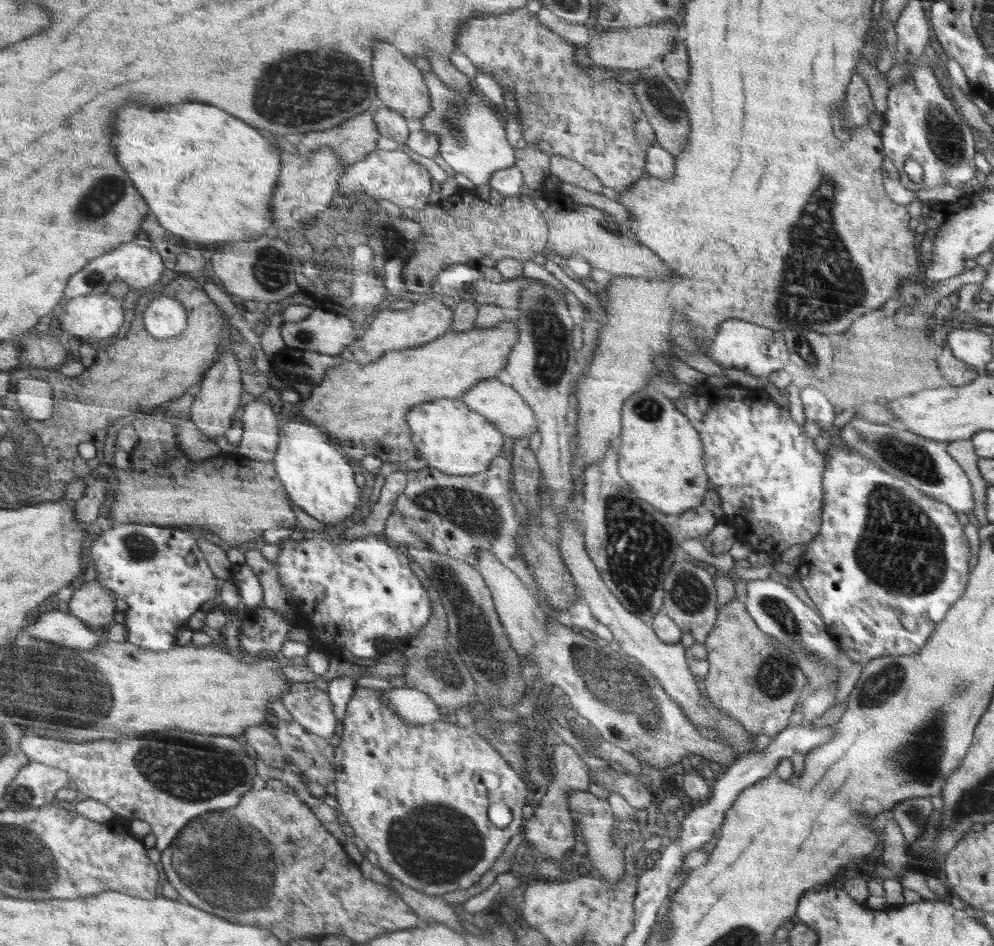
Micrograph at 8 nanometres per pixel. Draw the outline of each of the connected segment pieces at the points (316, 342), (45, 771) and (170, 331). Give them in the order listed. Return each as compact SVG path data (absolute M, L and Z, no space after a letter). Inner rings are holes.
M314 309L304 320L283 321L279 328L286 347L335 355L356 340L351 320L338 313Z
M30 761L8 787L5 800L12 810L42 808L54 803L58 792L70 787L70 773L43 762Z
M162 293L151 302L145 327L155 338L180 336L189 327L189 312L183 302Z

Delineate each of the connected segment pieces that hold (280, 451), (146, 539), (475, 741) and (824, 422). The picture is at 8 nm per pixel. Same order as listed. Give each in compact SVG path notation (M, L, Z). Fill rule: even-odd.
M297 418L284 425L272 464L293 503L300 506L308 516L323 522L327 528L352 516L360 502L360 490L354 482L352 466L328 444L326 433L322 434L316 425L308 421Z
M155 524L116 525L101 533L89 548L89 560L97 568L97 578L104 586L114 591L114 595L123 603L126 613L126 625L130 629L130 642L162 652L177 645L177 632L188 626L190 618L200 612L208 600L220 598L220 582L209 560L201 549L199 540L192 532L182 527L159 526ZM194 554L197 564L190 566L188 556Z
M355 687L355 691L348 701L345 717L343 720L344 734L341 741L335 747L335 766L336 776L335 786L337 788L337 801L339 802L339 811L347 818L347 831L360 840L364 840L364 844L376 854L379 867L387 874L399 880L402 884L416 889L418 892L427 894L428 896L441 896L446 892L454 892L455 890L466 890L474 886L480 880L480 874L488 872L490 866L496 862L496 858L504 852L508 840L521 832L522 826L522 808L526 804L526 796L529 796L524 782L518 778L518 773L514 767L507 762L506 758L495 749L482 735L476 733L476 729L472 726L458 727L446 720L436 720L434 722L426 722L418 724L417 722L407 722L400 718L395 710L381 700L381 692L384 690L376 690L369 687ZM494 803L504 803L513 814L512 824L508 824L504 828L494 826L488 820L488 807Z
M805 386L800 389L800 400L804 409L806 420L818 423L824 432L832 430L834 420L834 408L826 400L826 396L813 386Z

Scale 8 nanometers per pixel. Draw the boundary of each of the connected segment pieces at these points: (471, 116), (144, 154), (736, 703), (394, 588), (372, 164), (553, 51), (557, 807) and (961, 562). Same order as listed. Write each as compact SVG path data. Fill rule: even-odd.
M424 71L424 78L431 91L432 110L420 122L424 130L438 137L437 159L443 166L451 174L464 174L476 186L489 184L494 172L510 168L514 164L514 150L508 142L507 132L504 132L486 98L476 91L463 95L452 90L434 71Z
M202 102L168 104L160 108L142 108L132 104L122 108L118 114L116 146L120 164L128 168L136 188L144 198L148 198L151 212L173 233L202 244L246 242L272 234L271 196L282 172L279 148L266 142L244 120L218 106L204 106Z
M735 598L734 602L722 605L718 610L718 620L714 630L710 631L704 642L707 648L709 671L701 683L704 696L715 706L721 708L727 716L737 720L744 731L752 735L766 735L774 738L788 726L788 718L792 714L792 706L796 706L806 677L791 652L782 646L777 638L759 629L758 623L748 614L745 603Z
M309 535L299 541L289 538L280 543L280 554L274 566L287 598L294 595L300 604L294 605L294 610L298 610L295 625L307 629L313 640L342 646L368 662L376 654L405 645L408 639L418 634L432 614L428 593L410 570L408 557L400 552L400 548L394 548L394 544L390 546L382 540L382 535L356 540L330 540L325 535Z
M376 147L372 153L367 154L363 160L349 165L346 172L339 178L337 196L359 192L362 196L374 199L386 199L401 208L423 209L428 202L428 196L432 192L430 174L424 166L414 162L406 152L402 150L380 150Z
M526 7L518 10L512 10L508 14L500 14L500 16L494 16L494 14L486 14L486 16L478 16L478 18L472 18L472 20L466 21L456 33L456 46L459 52L468 56L475 68L480 72L488 73L492 75L492 78L502 87L504 90L510 89L514 92L516 98L519 117L523 123L523 138L529 145L536 145L539 140L545 140L550 144L551 152L556 155L564 156L566 158L579 162L584 168L587 168L590 172L598 177L598 180L603 186L608 186L615 191L625 191L634 181L637 181L640 177L644 176L644 166L647 148L656 143L655 134L652 127L646 121L646 115L640 106L640 102L636 100L633 90L631 90L631 83L620 83L615 79L610 79L604 82L597 82L588 77L585 69L578 67L575 63L575 51L578 46L568 42L568 40L560 37L560 34L556 34L555 31L550 30L547 26L544 26L540 20L536 17L536 14L531 13Z
M563 743L552 750L555 773L541 802L535 805L535 813L525 822L523 836L529 844L528 852L539 852L548 858L558 860L566 850L572 849L575 843L574 820L569 811L568 797L571 792L586 791L589 786L589 766L570 745Z
M835 434L831 439L832 446L828 448L826 454L826 465L823 476L823 523L820 526L819 534L812 541L807 543L806 551L802 556L799 556L796 576L805 588L808 597L814 602L816 610L820 612L820 618L826 625L828 634L835 640L839 646L840 652L844 654L850 662L858 662L864 665L868 661L878 657L887 657L890 655L915 655L927 644L931 638L931 634L938 628L938 624L950 612L951 607L956 604L967 592L966 582L968 582L968 538L962 532L962 524L956 518L956 512L948 504L939 502L930 495L918 491L912 487L910 483L904 482L903 479L898 479L896 476L888 474L886 471L880 470L876 467L876 463L864 459L858 453L852 453L841 440L839 434ZM902 614L908 614L910 618L916 618L918 628L916 631L908 631L900 621Z

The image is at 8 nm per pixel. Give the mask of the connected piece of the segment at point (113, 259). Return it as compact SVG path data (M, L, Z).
M137 241L125 242L119 249L102 255L89 262L78 274L69 281L66 294L71 299L88 296L90 294L104 294L117 281L124 280L132 290L146 290L158 284L166 272L166 261L161 253L148 246L140 246Z

